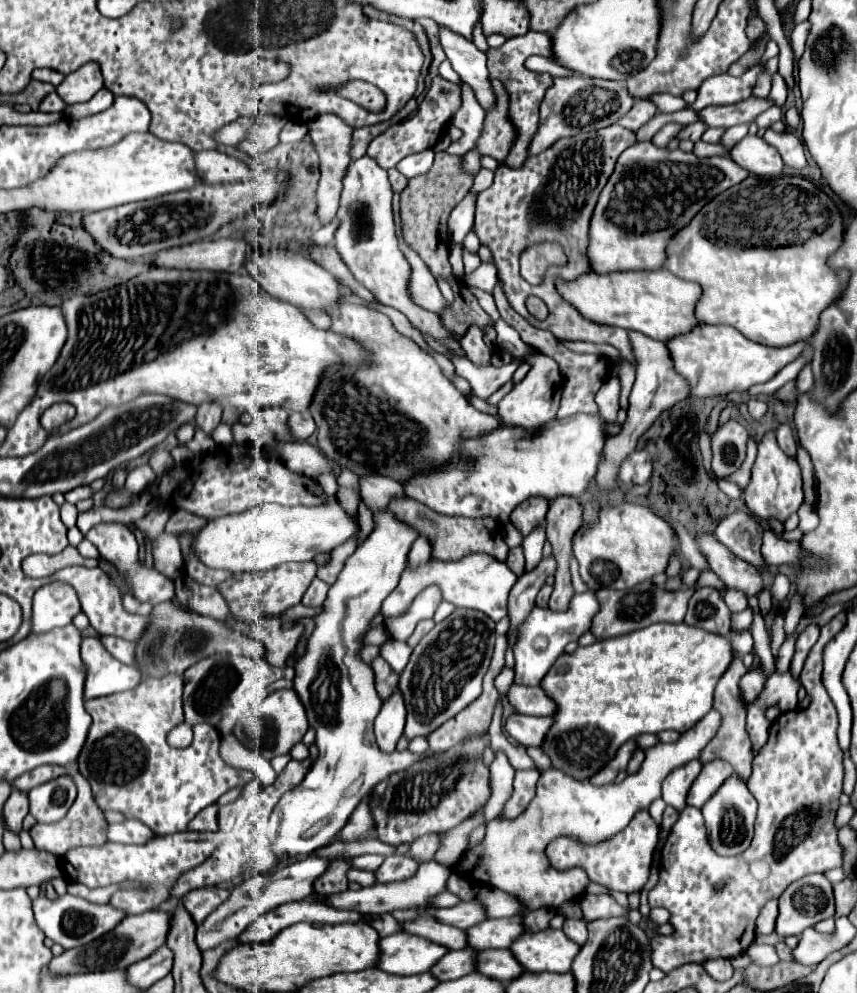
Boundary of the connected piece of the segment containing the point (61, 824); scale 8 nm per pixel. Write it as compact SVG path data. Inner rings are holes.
M73 770L71 776L73 776L73 782L77 784L77 800L75 800L73 808L69 810L69 814L65 816L65 820L59 820L57 824L35 824L29 830L35 846L55 854L57 858L65 856L71 848L77 848L77 846L103 846L107 842L107 836L105 836L107 820L105 820L101 808L93 800L89 782L79 774L79 770Z

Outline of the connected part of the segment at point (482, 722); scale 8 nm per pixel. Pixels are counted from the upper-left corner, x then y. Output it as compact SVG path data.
M497 636L493 660L491 660L491 666L489 666L485 678L483 678L483 694L481 694L473 704L469 704L469 708L461 710L455 718L447 720L447 722L441 724L435 732L431 732L431 734L425 736L431 750L443 752L445 748L451 748L451 746L459 744L463 738L469 738L469 736L475 736L475 734L481 734L481 732L487 732L487 730L489 730L489 724L491 724L491 718L493 718L493 712L495 712L495 706L497 706L497 700L499 700L499 692L497 692L493 680L495 680L495 676L501 672L501 668L503 668L503 664L505 664L505 648L507 648L507 638L505 638L505 636Z

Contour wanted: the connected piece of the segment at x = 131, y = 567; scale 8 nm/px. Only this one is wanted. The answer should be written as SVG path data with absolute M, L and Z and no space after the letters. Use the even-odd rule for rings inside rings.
M99 524L95 528L91 528L85 538L97 546L101 558L105 558L107 562L111 562L117 572L123 574L123 580L127 584L127 590L139 600L139 602L149 602L151 606L155 604L161 604L161 602L167 602L173 598L175 594L175 584L173 580L169 580L167 576L163 576L161 572L157 572L155 568L147 568L139 562L139 556L137 556L137 540L131 532L129 526L125 524Z

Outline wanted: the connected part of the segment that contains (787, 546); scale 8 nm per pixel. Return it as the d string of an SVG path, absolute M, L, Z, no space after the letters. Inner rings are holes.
M765 530L761 556L765 564L793 564L793 556L797 556L797 542L785 542L777 538L773 530Z

